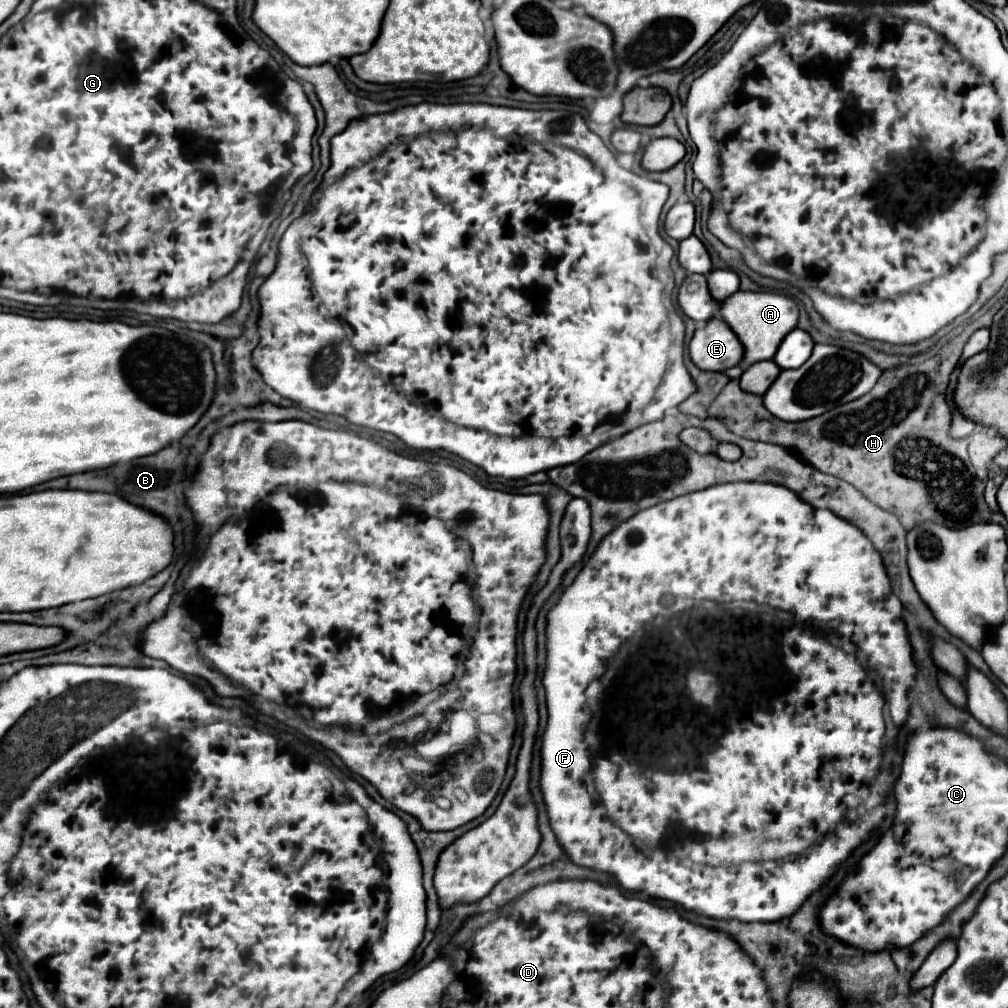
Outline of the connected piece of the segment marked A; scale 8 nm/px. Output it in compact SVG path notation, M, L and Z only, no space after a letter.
M737 291L729 297L727 303L721 305L721 315L743 345L740 366L747 368L756 362L772 359L787 333L797 327L799 309L781 293Z

